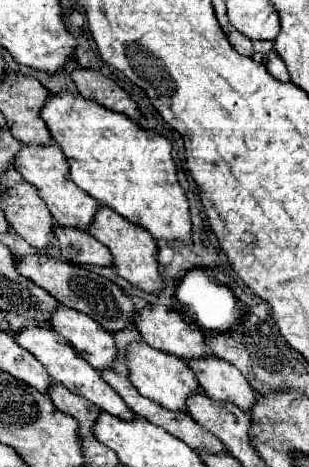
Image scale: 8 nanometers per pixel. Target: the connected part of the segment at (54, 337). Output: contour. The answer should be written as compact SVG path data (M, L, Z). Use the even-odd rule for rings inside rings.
M40 326L26 328L26 330L22 330L18 334L18 344L22 348L26 348L28 352L32 352L46 366L46 370L48 370L48 374L52 376L54 382L64 384L70 392L74 392L74 394L90 400L98 408L110 412L112 416L116 416L116 418L120 418L124 422L134 420L134 412L130 412L130 408L120 400L118 392L102 378L102 374L96 368L92 368L90 364L86 364L86 360L70 344L62 342L62 336L56 330L52 330L52 328L40 328Z

